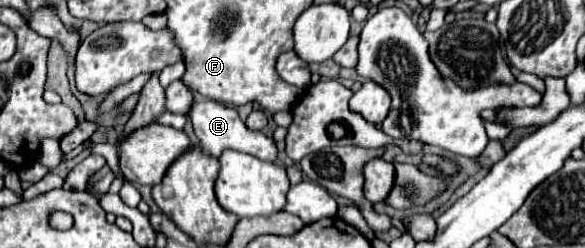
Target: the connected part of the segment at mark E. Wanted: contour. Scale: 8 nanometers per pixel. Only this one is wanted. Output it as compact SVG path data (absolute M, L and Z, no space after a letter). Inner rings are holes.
M200 100L200 102L192 104L188 116L192 120L194 134L200 138L200 146L204 148L204 152L208 152L208 154L212 154L216 158L222 154L222 150L232 148L232 150L252 154L252 156L256 156L260 160L268 160L268 162L276 160L276 144L274 144L274 140L266 138L262 132L248 130L234 108L230 108L230 106L222 104L222 102L214 102L214 100Z

